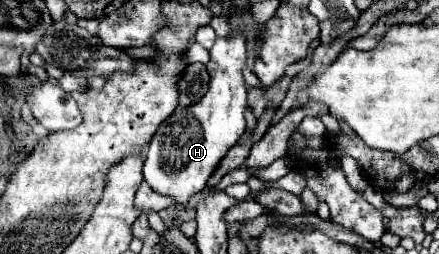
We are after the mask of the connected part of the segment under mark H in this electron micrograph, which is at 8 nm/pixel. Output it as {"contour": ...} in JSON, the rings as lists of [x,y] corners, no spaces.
{"contour":[[[233,33],[229,39],[217,37],[209,53],[209,91],[199,103],[181,109],[183,117],[189,117],[189,121],[193,119],[195,123],[199,123],[199,127],[175,127],[175,115],[171,115],[153,135],[143,165],[143,179],[149,183],[149,187],[175,199],[179,207],[185,207],[195,193],[207,187],[207,179],[213,175],[213,169],[217,169],[221,157],[225,157],[225,153],[239,141],[241,133],[245,133],[247,129],[243,117],[247,107],[247,87],[241,73],[243,65],[247,63],[243,35]]]}

